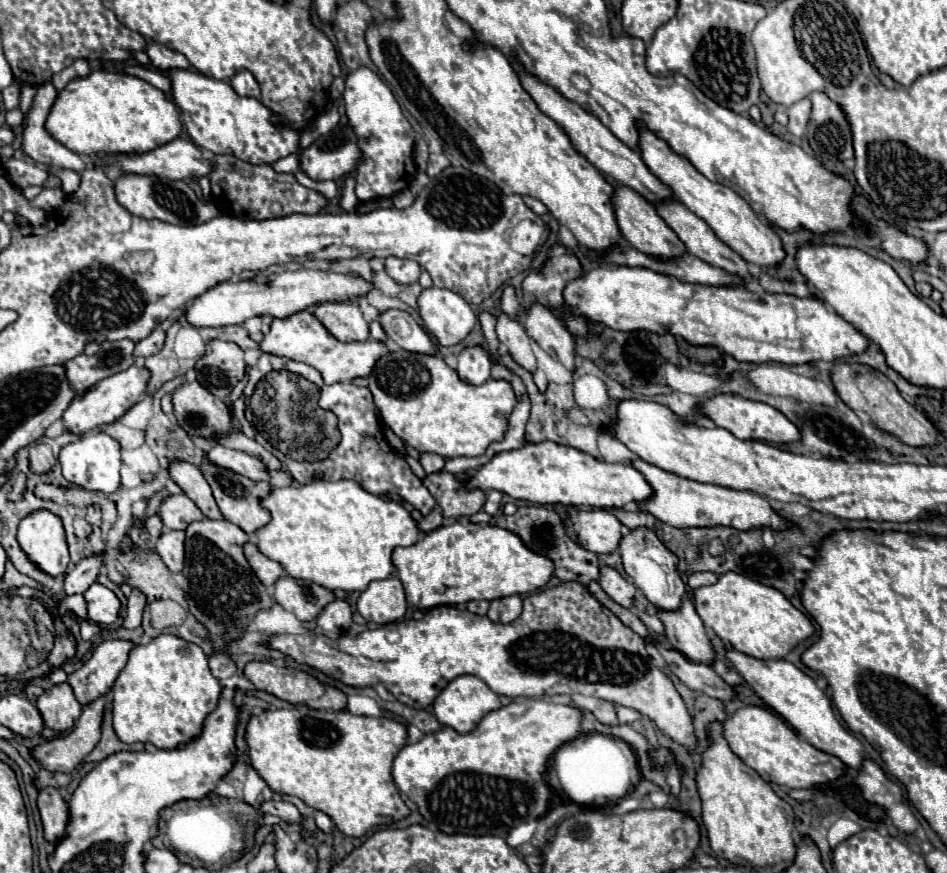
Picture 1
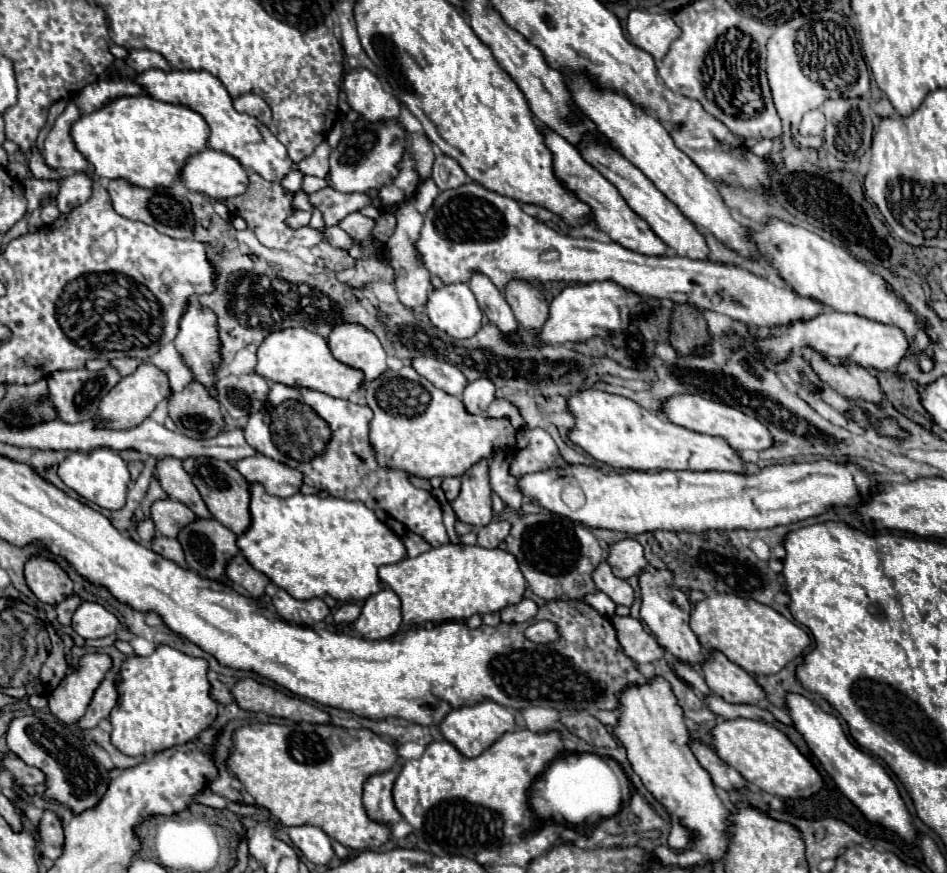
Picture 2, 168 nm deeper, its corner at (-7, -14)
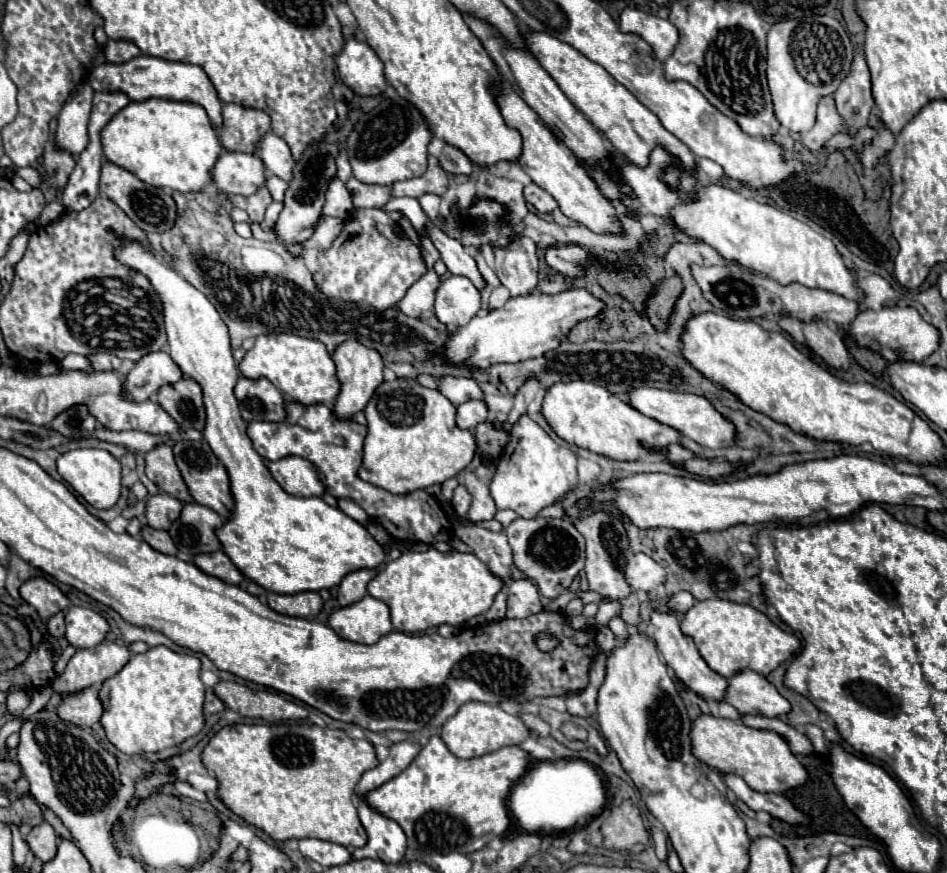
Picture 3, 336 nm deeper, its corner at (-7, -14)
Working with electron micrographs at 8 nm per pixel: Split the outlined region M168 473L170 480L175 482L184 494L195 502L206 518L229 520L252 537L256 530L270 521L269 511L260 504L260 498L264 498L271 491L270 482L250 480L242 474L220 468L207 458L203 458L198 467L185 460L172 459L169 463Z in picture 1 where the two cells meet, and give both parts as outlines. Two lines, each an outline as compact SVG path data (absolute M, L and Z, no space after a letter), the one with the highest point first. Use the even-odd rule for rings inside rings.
M203 458L198 467L201 469L205 480L207 480L207 484L211 487L223 519L236 524L243 532L252 537L256 530L270 521L269 511L260 504L260 498L264 498L271 491L270 482L250 480L250 478L246 478L242 474L220 468L220 466L211 463L207 458Z
M172 459L169 463L168 473L170 480L195 502L206 518L213 520L223 519L217 507L211 487L207 484L201 469L195 464L181 459Z

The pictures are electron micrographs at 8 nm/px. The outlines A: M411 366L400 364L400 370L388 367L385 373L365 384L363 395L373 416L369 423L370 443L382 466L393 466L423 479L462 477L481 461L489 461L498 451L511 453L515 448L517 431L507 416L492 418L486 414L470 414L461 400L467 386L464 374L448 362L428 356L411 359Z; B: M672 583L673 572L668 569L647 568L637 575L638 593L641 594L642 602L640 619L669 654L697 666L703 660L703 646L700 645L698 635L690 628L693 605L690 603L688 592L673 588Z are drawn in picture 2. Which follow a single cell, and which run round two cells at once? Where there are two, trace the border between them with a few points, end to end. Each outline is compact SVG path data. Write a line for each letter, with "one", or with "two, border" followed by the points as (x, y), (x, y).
A: two, border (411, 367), (436, 386), (460, 397)
B: one

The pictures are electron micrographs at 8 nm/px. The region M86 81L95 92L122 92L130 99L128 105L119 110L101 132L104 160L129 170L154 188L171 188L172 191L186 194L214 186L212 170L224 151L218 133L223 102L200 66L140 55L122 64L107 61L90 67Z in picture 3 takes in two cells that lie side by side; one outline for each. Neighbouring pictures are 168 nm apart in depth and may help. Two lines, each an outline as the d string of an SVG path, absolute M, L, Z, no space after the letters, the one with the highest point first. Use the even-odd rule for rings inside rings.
M140 55L122 64L107 61L105 64L90 67L86 81L95 92L122 92L133 102L144 102L150 98L194 102L206 110L214 127L218 128L222 122L223 102L218 98L216 89L206 72L194 64Z
M150 98L144 102L130 101L125 108L119 110L101 132L104 160L108 160L132 172L142 182L154 188L171 188L182 194L186 192L200 192L214 186L212 170L220 153L221 146L218 128L214 127L206 110L194 104L173 100Z

